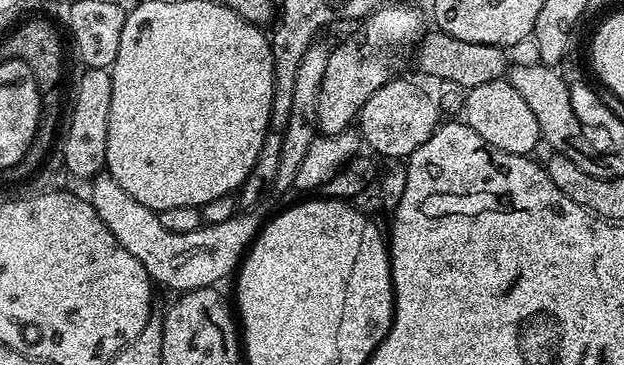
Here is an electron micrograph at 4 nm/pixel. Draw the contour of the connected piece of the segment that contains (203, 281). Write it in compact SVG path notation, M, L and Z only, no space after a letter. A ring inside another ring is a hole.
M108 173L99 174L91 182L92 189L88 192L88 199L100 220L104 223L113 237L130 255L139 259L141 265L148 271L155 284L162 284L166 289L175 289L175 294L190 293L193 289L212 289L221 286L226 276L233 274L241 266L249 248L254 244L264 221L257 217L257 212L244 211L228 219L228 223L215 225L203 224L202 228L188 233L170 233L153 209L132 200L131 196Z

